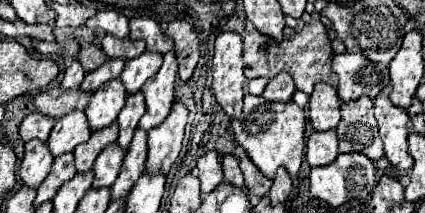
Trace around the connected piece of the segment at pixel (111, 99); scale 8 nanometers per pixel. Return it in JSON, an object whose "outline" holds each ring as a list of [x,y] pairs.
{"outline":[[[111,79],[105,83],[105,87],[99,87],[97,93],[93,93],[89,105],[85,107],[85,115],[89,119],[89,125],[93,131],[107,127],[113,123],[123,109],[127,91],[121,83],[121,79]]]}

